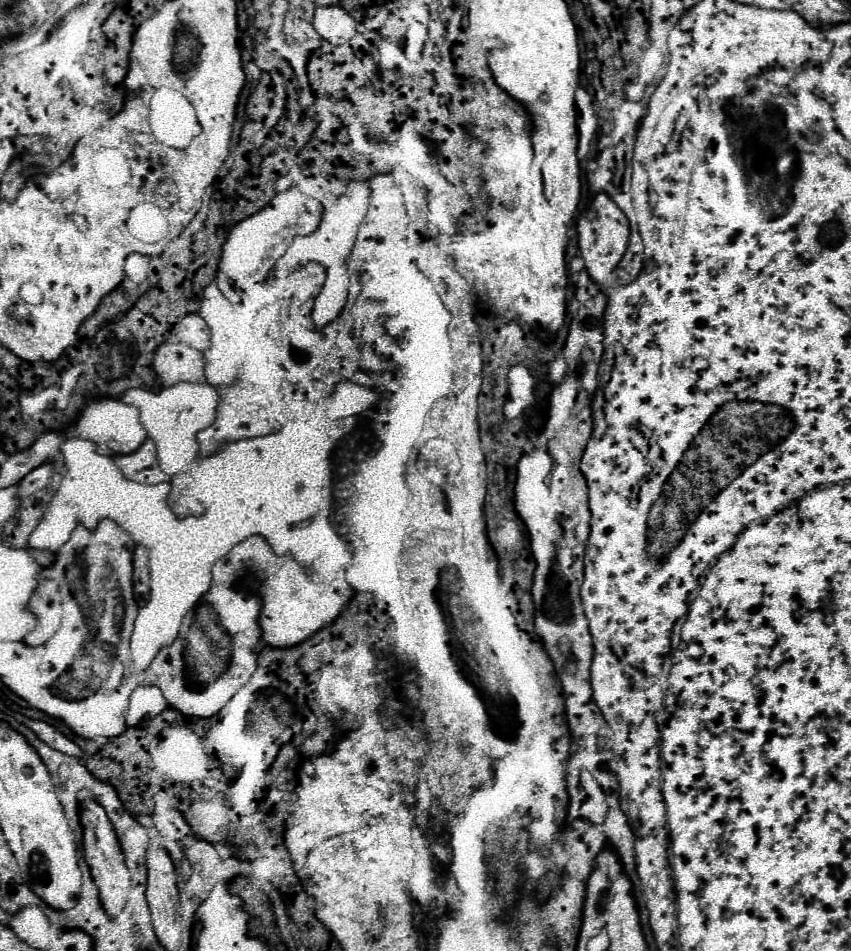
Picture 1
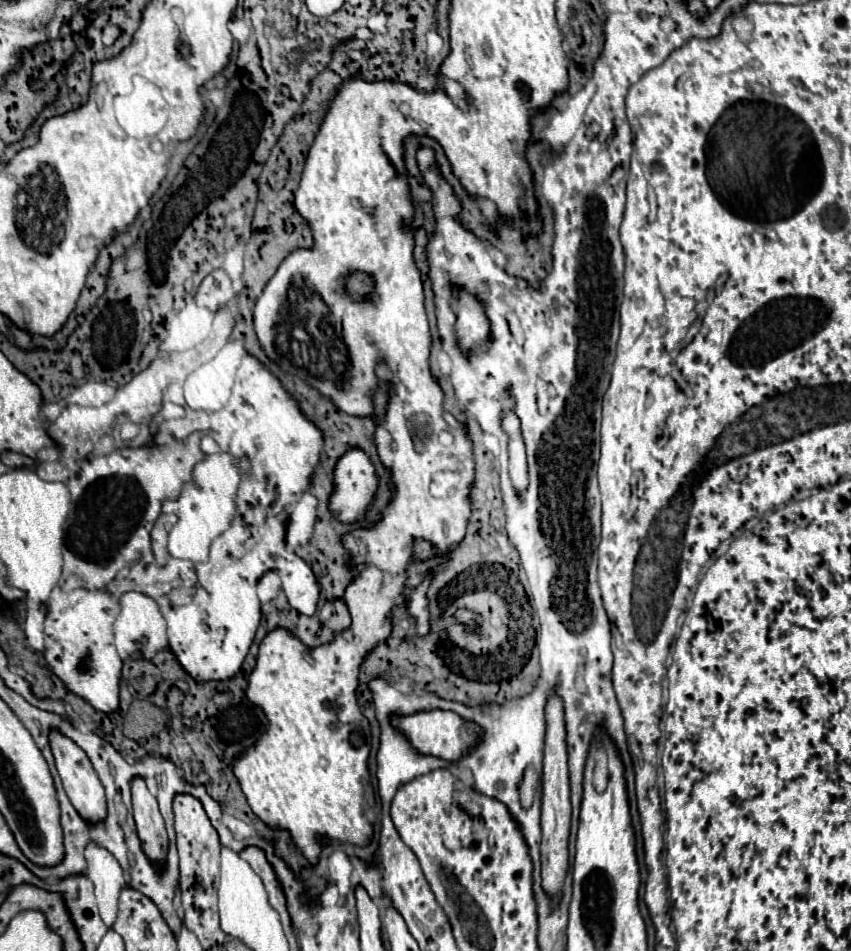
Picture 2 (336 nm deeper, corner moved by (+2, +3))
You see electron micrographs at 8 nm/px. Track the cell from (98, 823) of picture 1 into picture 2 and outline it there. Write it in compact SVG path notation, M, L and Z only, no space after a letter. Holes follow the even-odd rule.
M55 729L49 731L49 745L51 745L53 757L55 757L55 765L57 765L57 771L61 775L63 787L67 791L67 797L71 799L71 803L79 811L79 815L85 817L87 821L101 821L101 819L105 819L105 815L107 815L105 791L103 791L103 785L101 785L99 777L95 775L95 771L91 767L91 761L87 759L85 751L77 743L73 743L71 739L67 739L63 733L59 733Z

